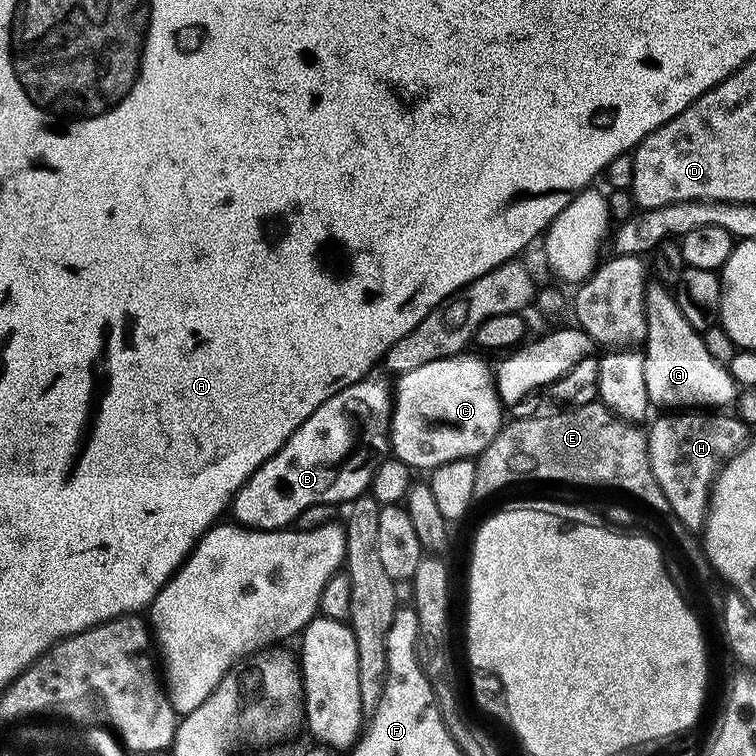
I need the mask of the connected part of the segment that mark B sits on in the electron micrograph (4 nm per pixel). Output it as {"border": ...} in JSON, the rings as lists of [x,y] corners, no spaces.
{"border":[[[365,378],[338,390],[310,418],[290,434],[288,441],[254,474],[248,476],[236,495],[232,497],[230,516],[237,525],[262,532],[274,532],[295,525],[304,510],[315,504],[330,503],[347,505],[356,497],[365,495],[371,489],[372,479],[383,460],[390,456],[390,433],[392,431],[392,397],[394,388],[384,380]]]}

